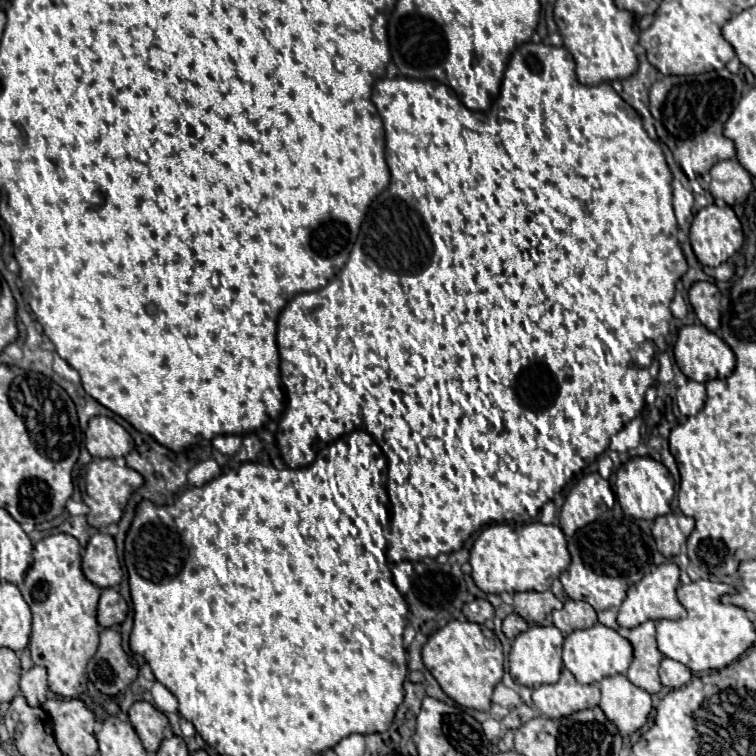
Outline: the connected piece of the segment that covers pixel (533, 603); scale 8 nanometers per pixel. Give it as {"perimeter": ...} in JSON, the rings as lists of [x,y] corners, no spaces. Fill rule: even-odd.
{"perimeter":[[[550,590],[544,592],[518,592],[514,594],[514,612],[530,624],[542,624],[552,610],[560,610],[564,603]]]}

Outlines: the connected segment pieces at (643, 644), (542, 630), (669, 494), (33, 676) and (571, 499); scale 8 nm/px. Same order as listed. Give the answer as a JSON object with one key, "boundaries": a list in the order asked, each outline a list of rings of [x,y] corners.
{"boundaries":[[[[652,620],[636,626],[628,634],[630,644],[634,646],[634,660],[628,670],[628,680],[646,690],[648,694],[658,694],[662,690],[662,682],[658,676],[660,662],[664,654],[656,648],[656,626]]],[[[530,626],[526,632],[516,636],[510,650],[510,674],[514,682],[528,688],[558,682],[562,670],[562,644],[564,634],[556,626]]],[[[630,458],[616,472],[616,498],[626,516],[654,520],[670,511],[670,502],[675,494],[675,483],[667,468],[652,458]]],[[[32,666],[30,670],[22,672],[20,678],[20,690],[24,692],[24,698],[30,706],[42,706],[48,694],[48,682],[46,682],[46,668],[44,666]]],[[[598,473],[580,477],[576,486],[566,496],[560,510],[560,528],[566,536],[572,536],[584,524],[602,518],[615,504],[615,496],[608,480]]]]}

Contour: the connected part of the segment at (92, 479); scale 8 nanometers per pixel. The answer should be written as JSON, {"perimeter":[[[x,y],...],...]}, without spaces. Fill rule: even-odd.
{"perimeter":[[[104,458],[104,460],[94,460],[88,464],[86,470],[86,494],[88,494],[88,506],[90,506],[90,514],[88,514],[88,524],[94,528],[102,528],[108,524],[116,524],[122,518],[122,512],[132,496],[134,490],[138,490],[144,484],[144,478],[128,468],[128,466],[118,466],[114,460]]]}

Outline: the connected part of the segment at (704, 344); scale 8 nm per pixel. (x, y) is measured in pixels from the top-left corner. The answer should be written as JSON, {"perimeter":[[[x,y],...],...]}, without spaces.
{"perimeter":[[[690,324],[682,326],[678,332],[678,340],[674,346],[674,358],[678,368],[686,374],[686,378],[694,382],[708,382],[712,378],[726,378],[734,370],[734,352],[728,348],[728,344],[718,338],[714,332],[704,328],[702,324]]]}

